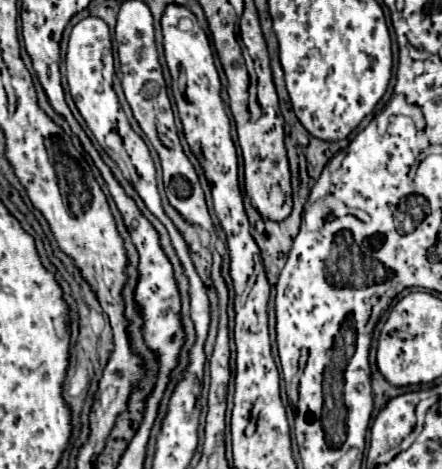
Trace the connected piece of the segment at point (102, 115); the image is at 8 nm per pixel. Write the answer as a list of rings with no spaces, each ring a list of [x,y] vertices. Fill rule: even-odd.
[[[86,17],[78,25],[74,25],[68,41],[66,53],[66,79],[70,87],[70,95],[84,117],[88,129],[94,133],[96,141],[102,145],[104,137],[110,131],[122,135],[122,107],[112,89],[114,79],[114,63],[112,63],[112,45],[108,25],[98,17]]]

